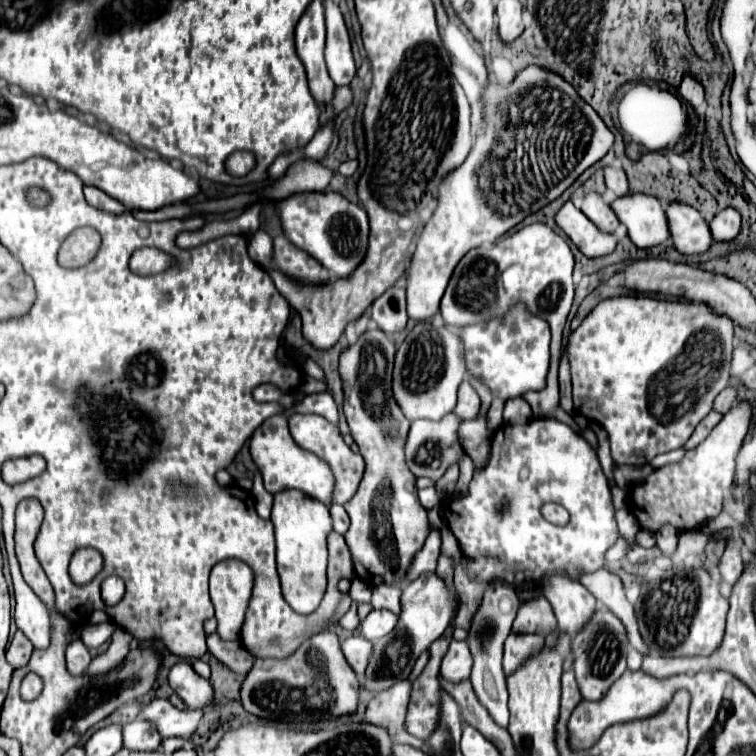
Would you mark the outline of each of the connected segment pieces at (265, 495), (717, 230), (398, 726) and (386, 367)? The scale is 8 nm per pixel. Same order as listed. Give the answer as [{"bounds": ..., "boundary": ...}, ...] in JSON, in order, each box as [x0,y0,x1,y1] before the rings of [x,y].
[{"bounds":[253,472,273,518],"boundary":[[[256,472],[253,478],[253,496],[255,499],[255,508],[257,514],[261,518],[269,518],[271,514],[271,504],[273,504],[273,496],[263,488],[262,476],[259,472]]]},{"bounds":[709,208,741,242],"boundary":[[[725,208],[711,220],[709,226],[711,226],[713,240],[731,242],[741,232],[741,214],[735,208]]]},{"bounds":[367,680,432,754],"boundary":[[[401,680],[389,690],[379,692],[379,696],[373,696],[367,706],[367,720],[371,720],[377,726],[385,726],[393,742],[411,745],[426,754],[432,753],[423,740],[405,731],[405,714],[409,706],[409,696],[411,696],[411,680]]]},{"bounds":[339,330,429,584],"boundary":[[[369,330],[349,346],[339,360],[339,372],[345,392],[345,418],[351,428],[351,436],[359,446],[365,460],[365,474],[355,496],[343,506],[351,518],[351,526],[345,532],[345,542],[353,556],[353,566],[359,578],[377,584],[377,576],[383,584],[399,584],[403,572],[407,572],[415,552],[423,548],[429,534],[427,510],[417,500],[415,476],[409,472],[403,460],[403,444],[409,432],[409,422],[399,412],[391,396],[391,370],[393,370],[395,344],[379,330]]]}]

